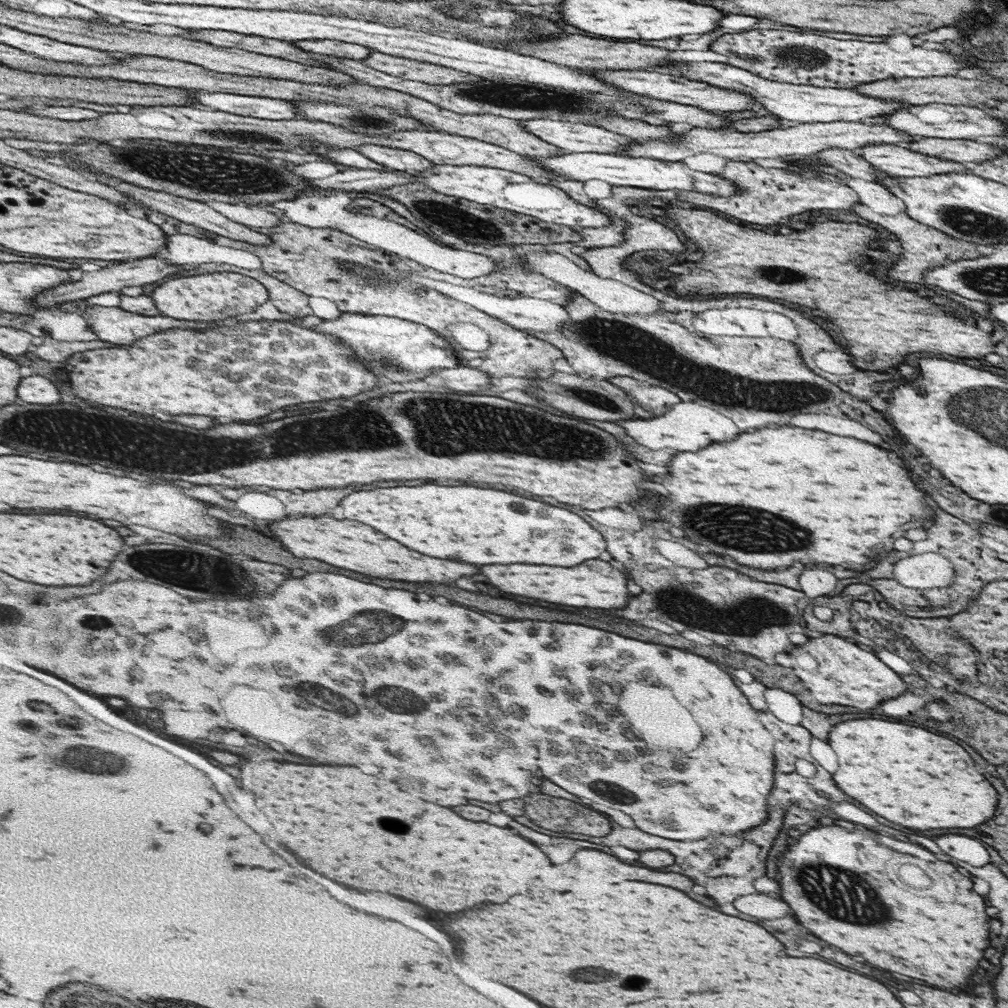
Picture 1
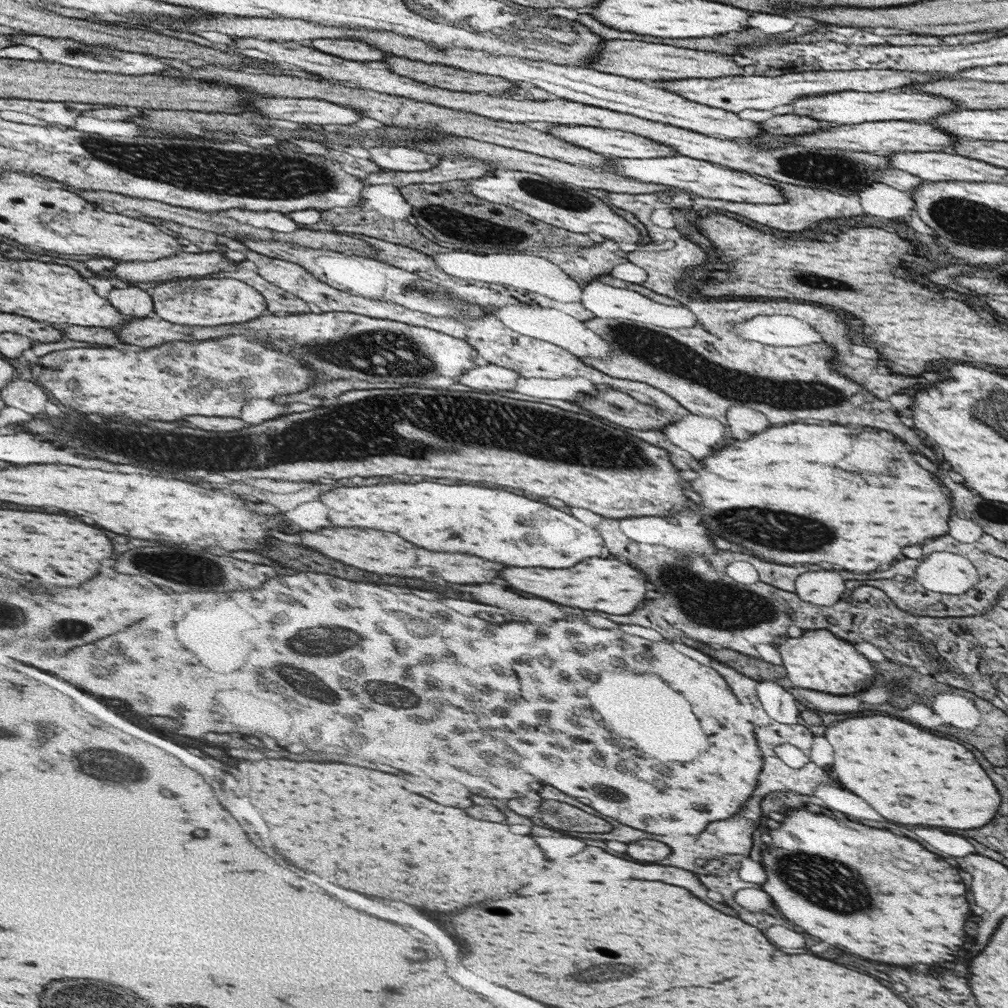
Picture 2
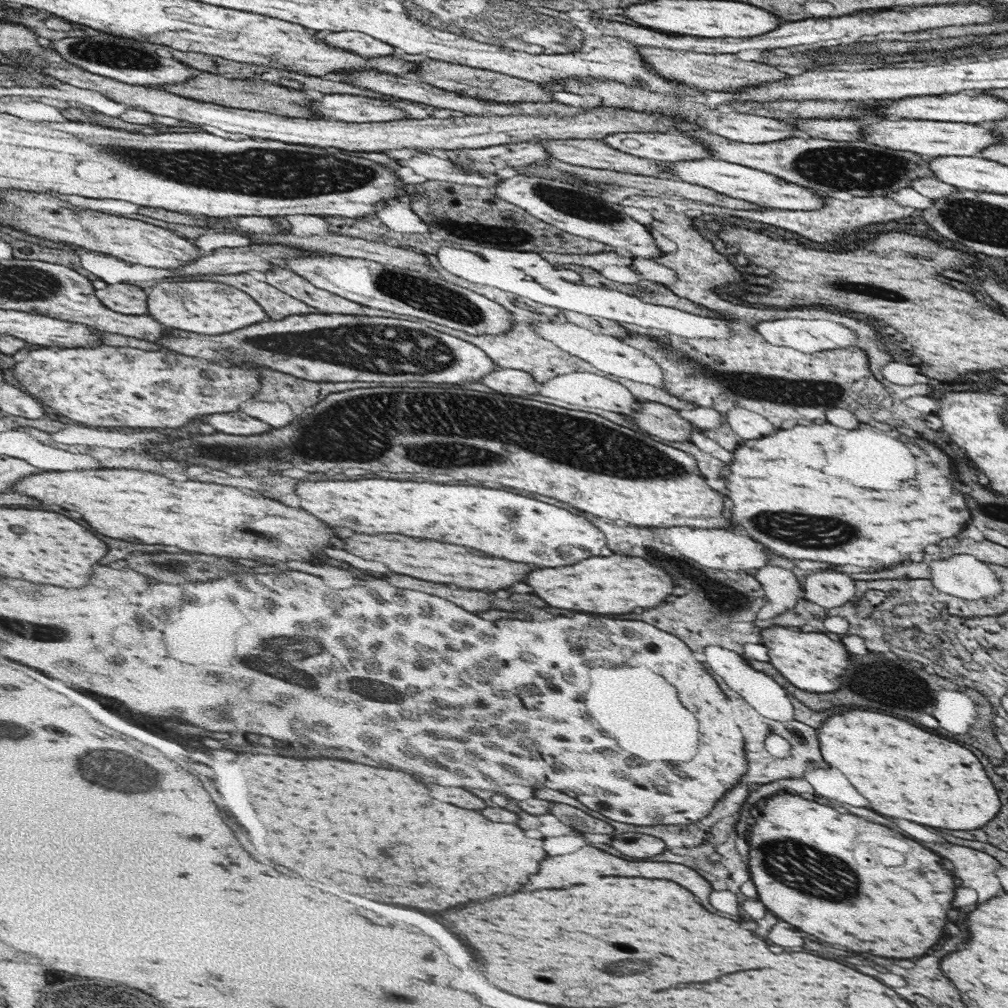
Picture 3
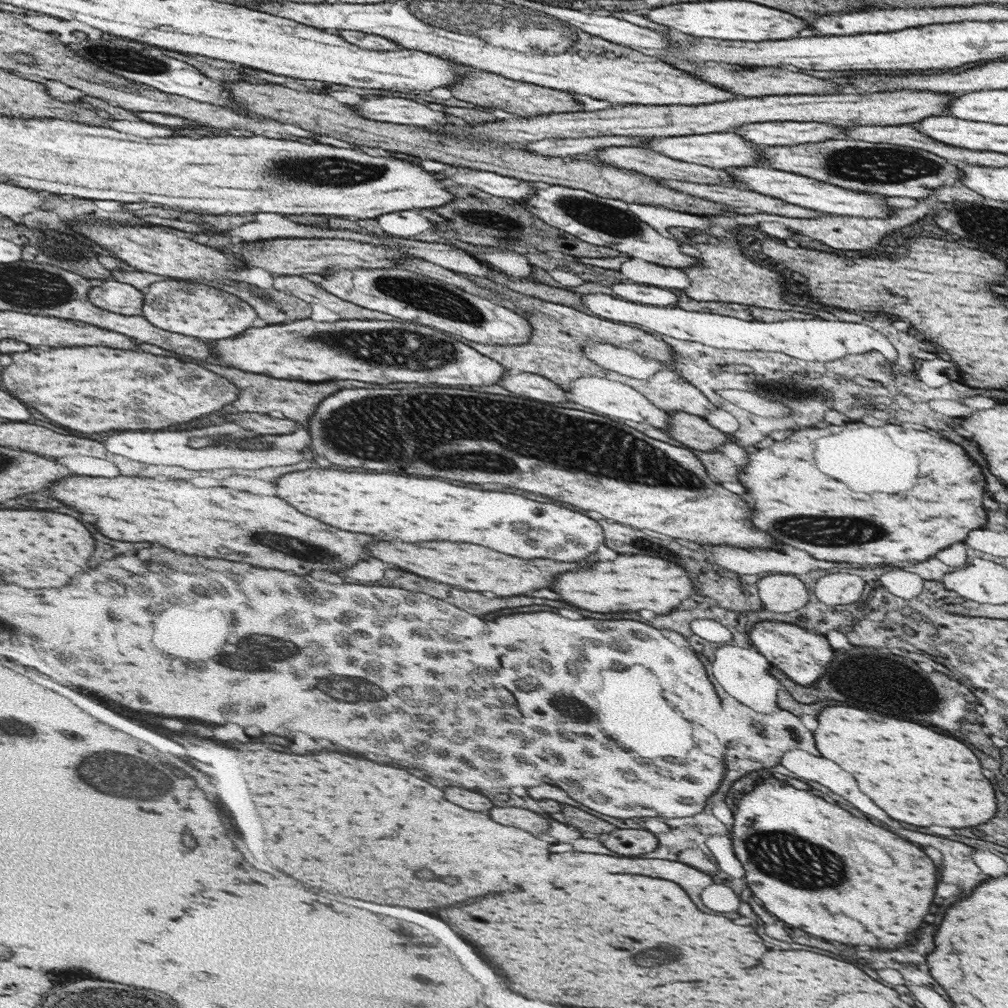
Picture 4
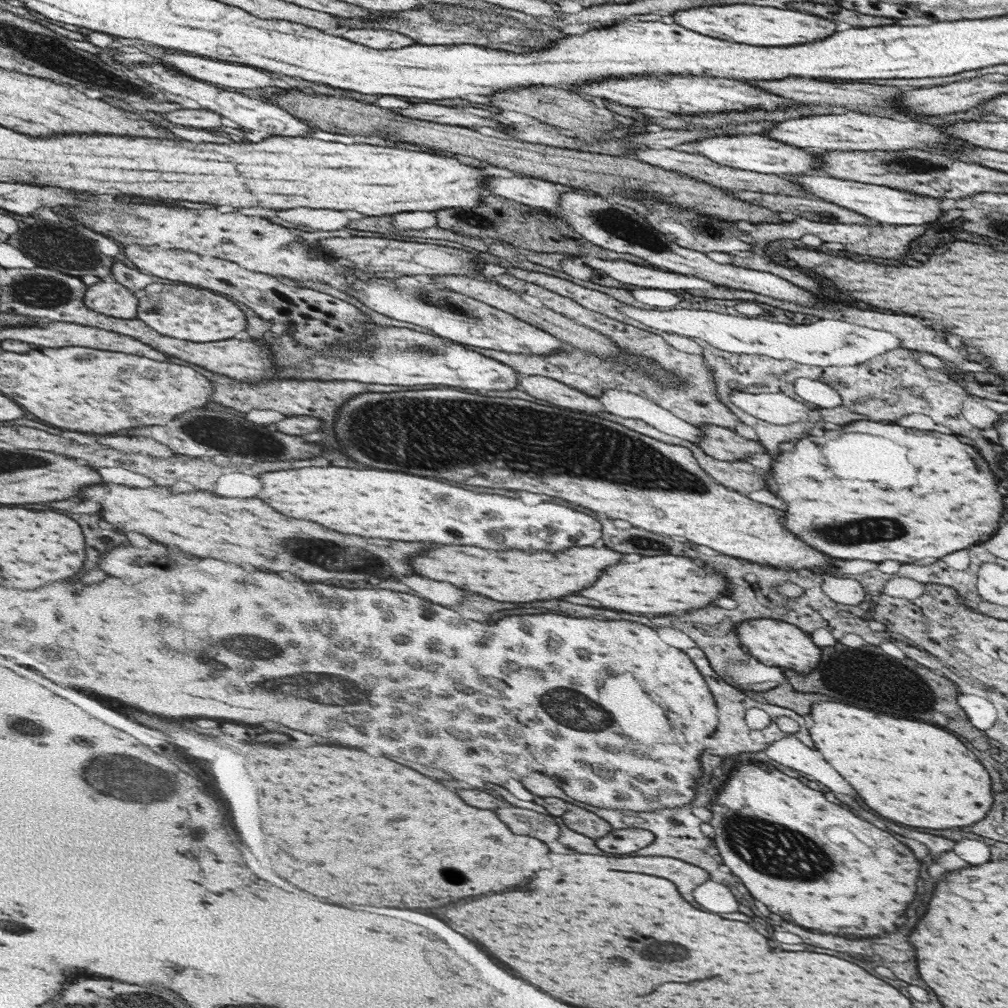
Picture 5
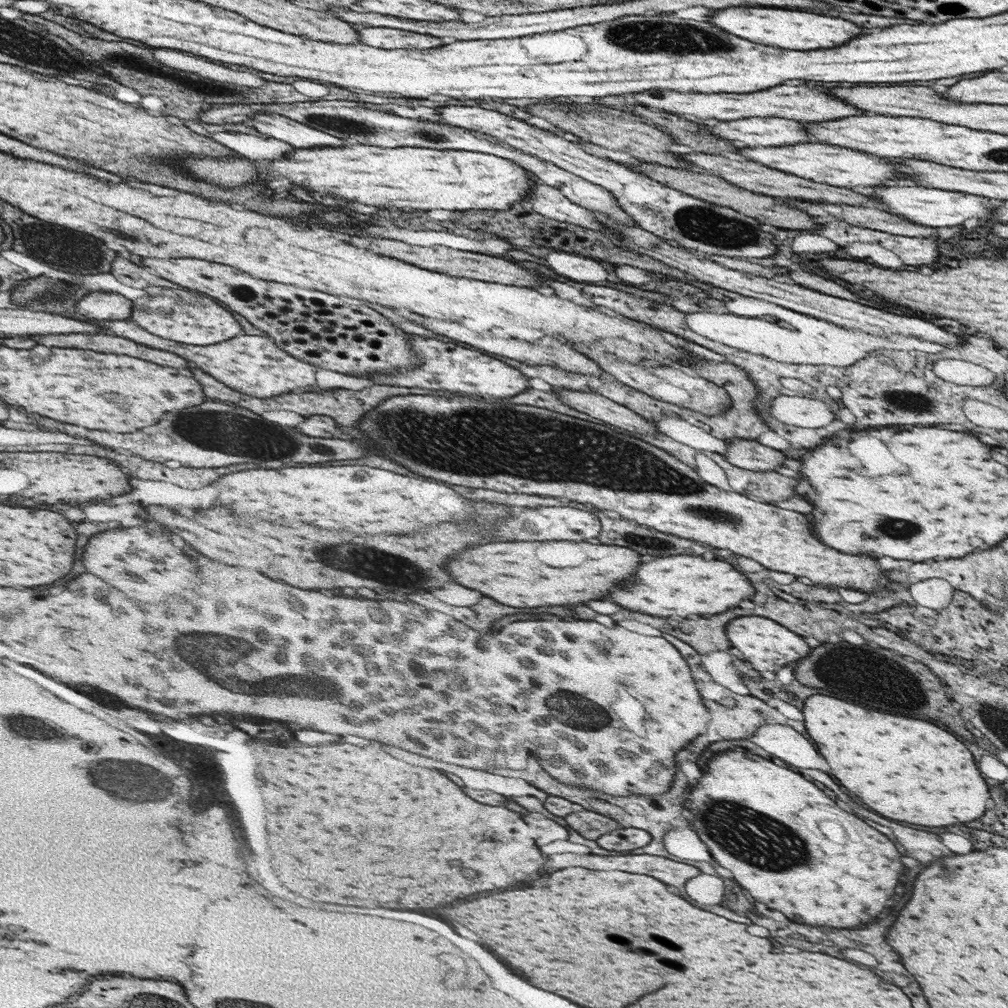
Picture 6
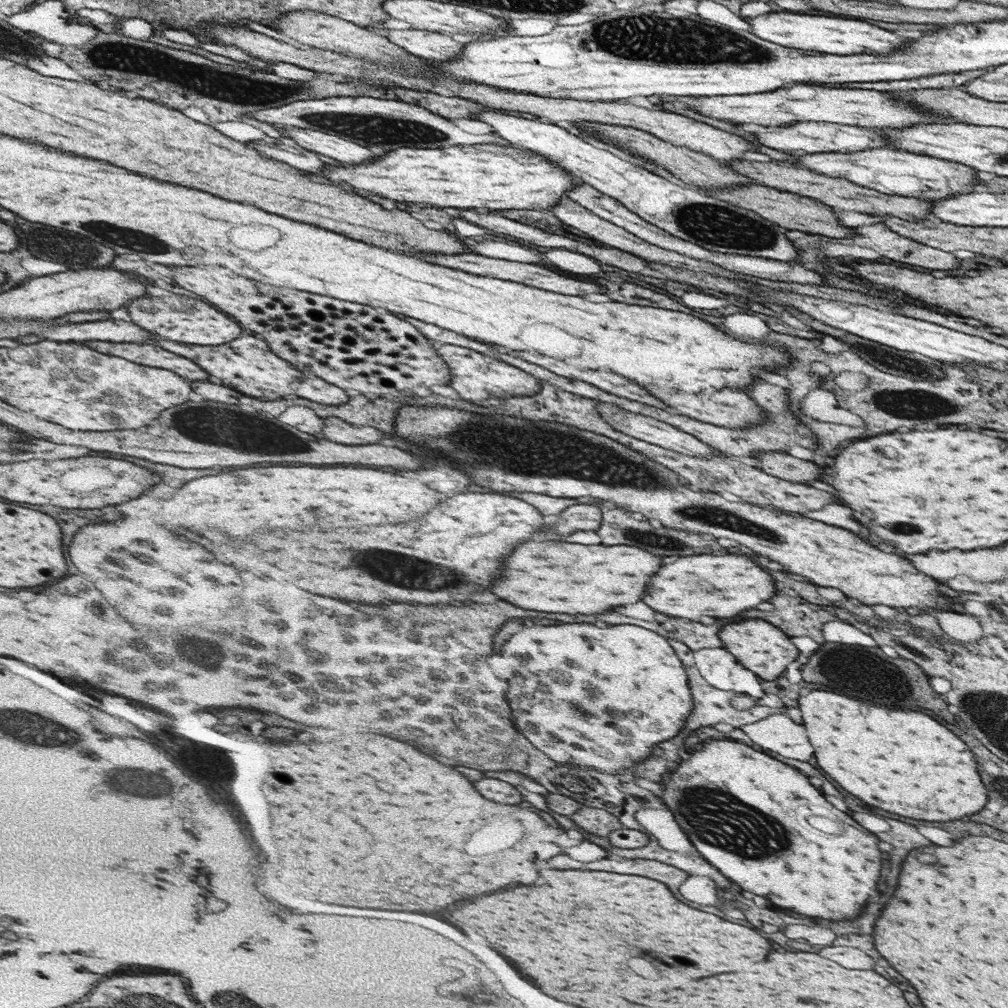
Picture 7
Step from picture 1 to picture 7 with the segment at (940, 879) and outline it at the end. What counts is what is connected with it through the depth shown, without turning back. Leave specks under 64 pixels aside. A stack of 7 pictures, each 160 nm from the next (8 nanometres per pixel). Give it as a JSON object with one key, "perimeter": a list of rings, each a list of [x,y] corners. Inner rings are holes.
{"perimeter":[[[706,740],[700,750],[692,750],[690,758],[669,774],[668,783],[661,787],[659,798],[674,814],[676,822],[692,840],[696,850],[704,854],[704,858],[712,862],[712,866],[716,866],[726,878],[738,882],[746,892],[764,896],[774,906],[790,908],[812,918],[858,918],[868,898],[878,890],[882,870],[878,838],[854,822],[848,814],[826,802],[820,790],[816,790],[804,774],[768,754],[754,752],[750,746],[730,740]],[[716,796],[740,802],[704,802],[714,800]],[[814,816],[828,818],[832,824],[842,828],[842,834],[828,834],[814,828],[808,822]]]}

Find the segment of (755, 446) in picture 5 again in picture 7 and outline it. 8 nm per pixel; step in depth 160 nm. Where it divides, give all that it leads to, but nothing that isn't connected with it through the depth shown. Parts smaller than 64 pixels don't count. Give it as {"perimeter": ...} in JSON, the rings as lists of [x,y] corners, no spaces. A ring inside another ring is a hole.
{"perimeter":[[[759,452],[754,457],[762,463],[760,470],[793,483],[800,482],[809,485],[812,480],[821,480],[824,474],[824,470],[816,466],[816,463],[790,456],[784,452]]]}

